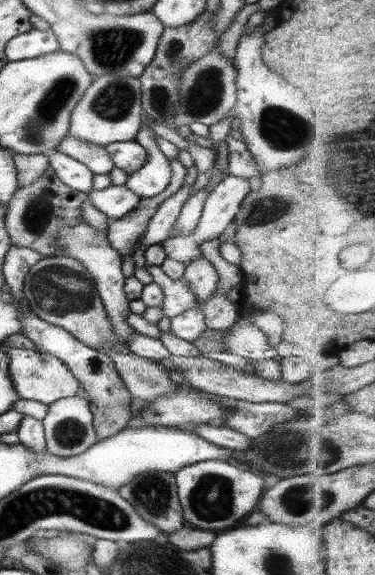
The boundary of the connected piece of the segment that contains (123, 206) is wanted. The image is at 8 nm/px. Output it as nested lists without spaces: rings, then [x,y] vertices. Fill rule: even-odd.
[[[111,185],[103,190],[88,193],[89,204],[107,215],[110,220],[118,219],[131,212],[141,201],[125,185]]]

